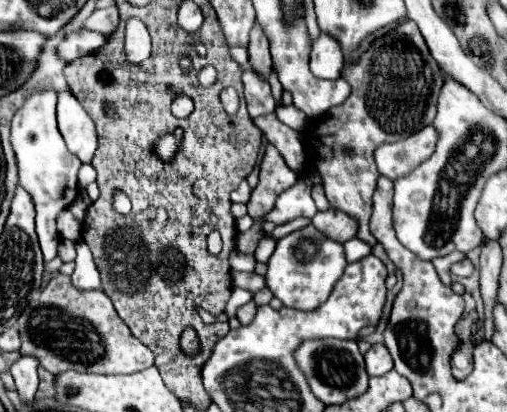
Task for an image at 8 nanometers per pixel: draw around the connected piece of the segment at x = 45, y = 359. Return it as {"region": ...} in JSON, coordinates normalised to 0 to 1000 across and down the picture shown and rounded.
{"region":[[[110,665],[79,709],[79,718],[55,738],[36,772],[36,801],[43,820],[39,859],[63,859],[79,874],[79,888],[103,908],[130,898],[170,908],[260,908],[288,898],[304,883],[304,859],[256,806],[256,796],[229,762],[217,723],[201,704],[154,704],[142,694],[138,670]]]}

